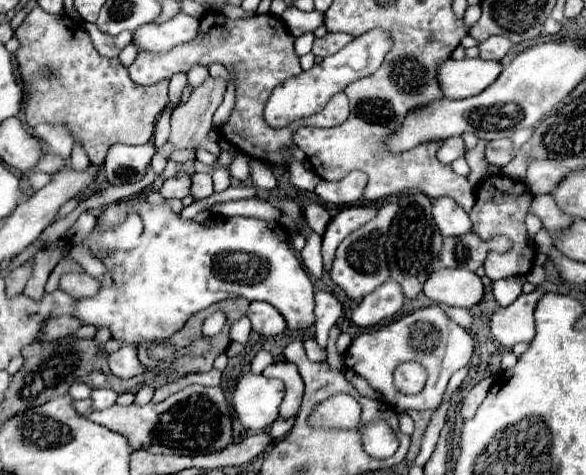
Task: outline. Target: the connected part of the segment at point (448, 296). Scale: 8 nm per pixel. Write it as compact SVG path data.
M438 269L426 281L424 295L440 305L448 307L474 307L484 297L482 279L468 269Z

